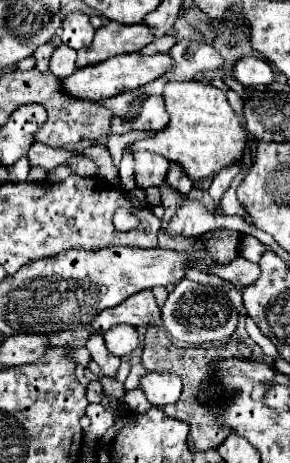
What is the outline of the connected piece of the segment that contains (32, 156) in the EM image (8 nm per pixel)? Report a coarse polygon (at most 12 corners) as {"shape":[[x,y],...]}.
{"shape":[[35,142],[27,153],[31,166],[48,172],[73,152]]}

